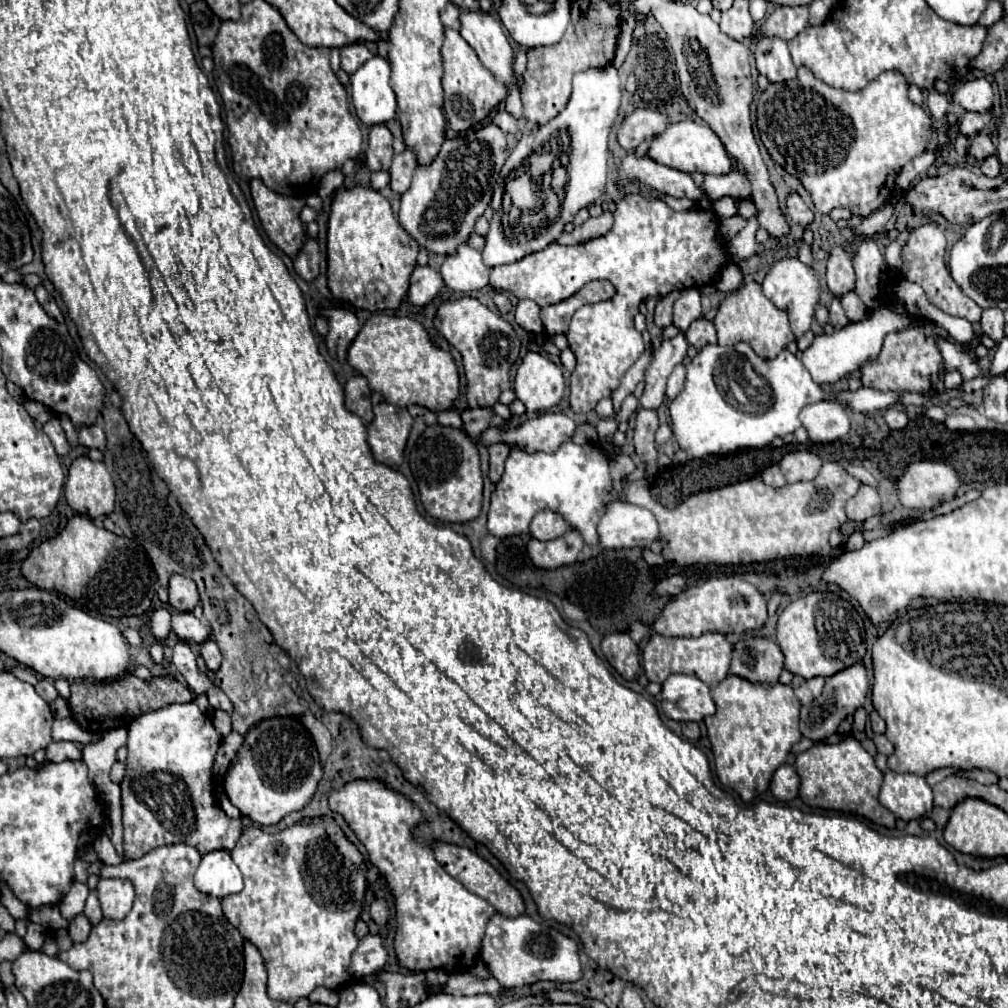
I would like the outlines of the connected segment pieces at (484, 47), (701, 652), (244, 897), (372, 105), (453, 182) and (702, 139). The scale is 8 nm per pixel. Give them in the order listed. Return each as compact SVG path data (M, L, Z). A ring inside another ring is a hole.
M462 11L460 13L460 21L462 21L462 29L460 35L470 43L470 47L476 51L478 59L482 61L482 65L500 81L508 87L508 97L506 97L506 111L514 117L520 119L522 117L522 101L520 101L520 91L516 87L516 73L514 73L514 51L510 47L510 41L504 33L504 27L500 21L496 21L492 15L482 13L482 11Z
M702 633L700 637L664 637L664 635L650 635L648 643L642 649L642 667L648 681L662 683L672 673L696 675L708 687L718 685L730 669L730 655L732 643L722 633Z
M304 817L300 819L298 823L294 823L292 827L286 827L278 833L264 833L260 827L246 827L236 843L236 847L230 851L232 853L232 859L234 863L238 865L238 869L242 871L244 875L244 889L240 893L234 893L234 895L226 895L222 899L222 911L226 915L226 919L240 931L240 935L250 941L252 945L258 947L262 959L264 959L264 965L266 965L266 971L268 971L268 997L270 999L276 999L276 1001L284 1001L284 1003L290 1003L294 1005L298 999L304 999L308 997L316 987L326 987L326 989L332 989L332 991L340 991L348 985L354 985L356 979L350 975L350 957L354 953L354 949L358 947L360 939L356 937L354 929L356 929L356 921L358 917L362 915L364 911L364 897L366 897L366 863L364 863L364 857L362 853L358 851L358 847L354 843L348 841L348 837L344 835L344 831L336 825L336 821L332 817Z
M374 55L352 75L352 101L366 125L388 123L396 113L396 95L390 87L390 63Z
M494 123L470 129L468 137L454 137L442 143L440 153L430 165L418 165L410 189L402 195L400 225L430 253L454 255L458 245L474 233L476 219L490 205L500 169L508 159L506 135Z
M680 121L666 129L666 135L660 135L652 141L648 157L656 163L668 165L672 169L684 171L684 173L710 173L710 175L726 175L736 169L734 159L726 151L720 137L710 129L706 123L694 123L694 121Z

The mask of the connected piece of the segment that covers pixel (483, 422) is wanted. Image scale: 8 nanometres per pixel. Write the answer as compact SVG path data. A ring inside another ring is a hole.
M466 409L466 411L462 411L460 417L462 417L462 423L464 423L462 431L468 437L476 439L488 427L488 423L492 419L492 411L490 409Z

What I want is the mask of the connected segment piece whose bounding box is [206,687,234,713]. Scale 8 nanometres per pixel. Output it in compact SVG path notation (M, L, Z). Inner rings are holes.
M212 687L208 693L208 701L210 701L210 705L214 707L214 709L222 709L222 711L226 711L226 713L232 713L232 701L224 695L224 691L220 691L218 687Z

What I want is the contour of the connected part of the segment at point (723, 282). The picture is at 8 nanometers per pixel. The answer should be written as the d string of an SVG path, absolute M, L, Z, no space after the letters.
M728 263L724 269L722 269L722 273L720 273L720 279L716 281L716 289L718 291L724 291L724 293L728 293L728 291L736 291L740 285L742 285L742 269L740 269L740 265L736 265L736 263Z

